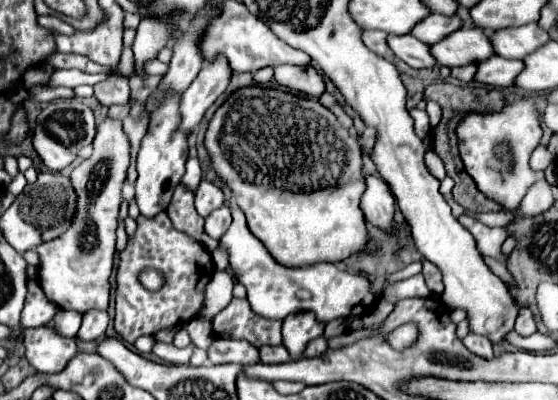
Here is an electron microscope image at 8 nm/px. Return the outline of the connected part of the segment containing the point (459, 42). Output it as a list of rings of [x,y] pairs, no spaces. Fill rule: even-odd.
[[[461,28],[431,46],[437,66],[467,66],[493,56],[487,34],[479,28]]]

